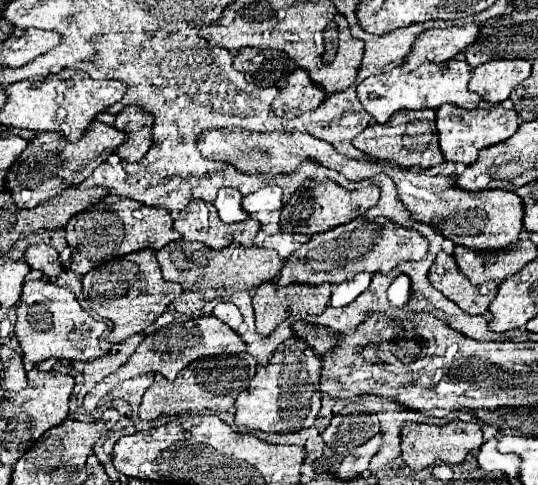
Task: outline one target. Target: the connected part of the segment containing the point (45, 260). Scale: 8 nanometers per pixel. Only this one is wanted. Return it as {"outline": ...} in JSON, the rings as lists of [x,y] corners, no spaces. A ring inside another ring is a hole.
{"outline":[[[47,244],[29,246],[27,252],[25,252],[25,262],[29,264],[31,270],[39,270],[47,278],[57,278],[63,272],[57,250],[47,246]]]}

